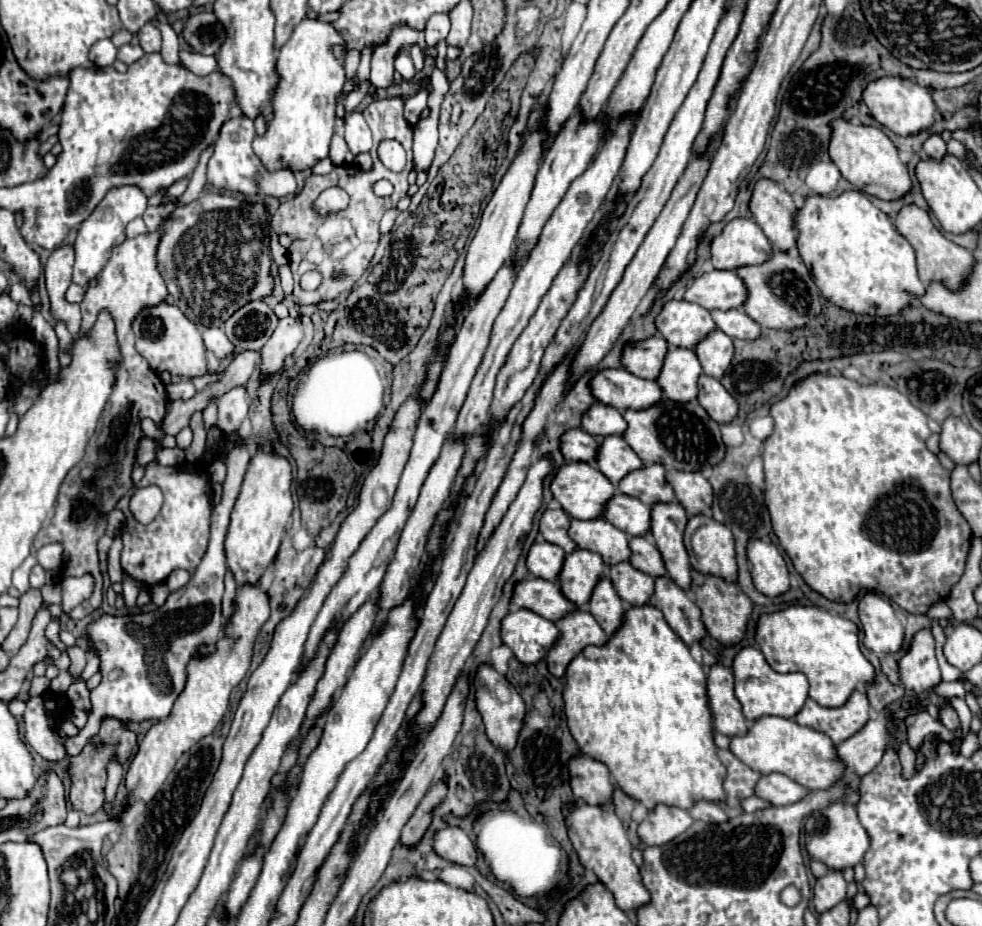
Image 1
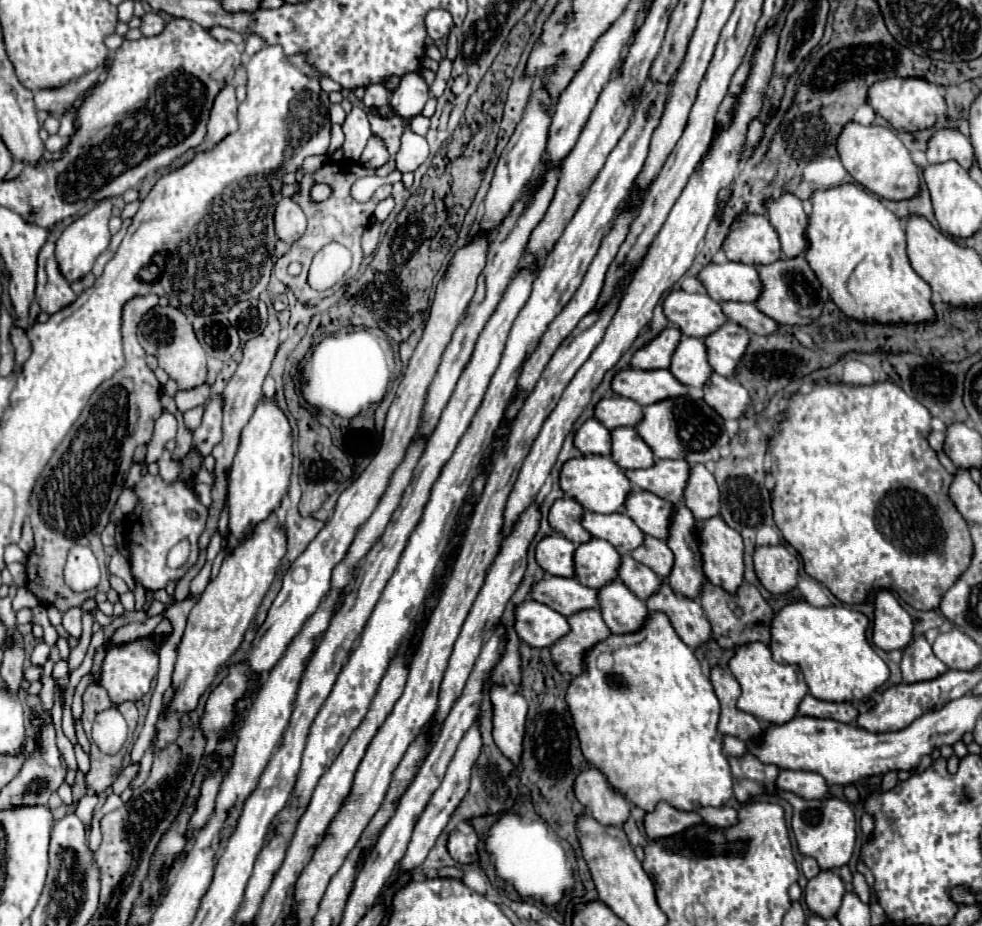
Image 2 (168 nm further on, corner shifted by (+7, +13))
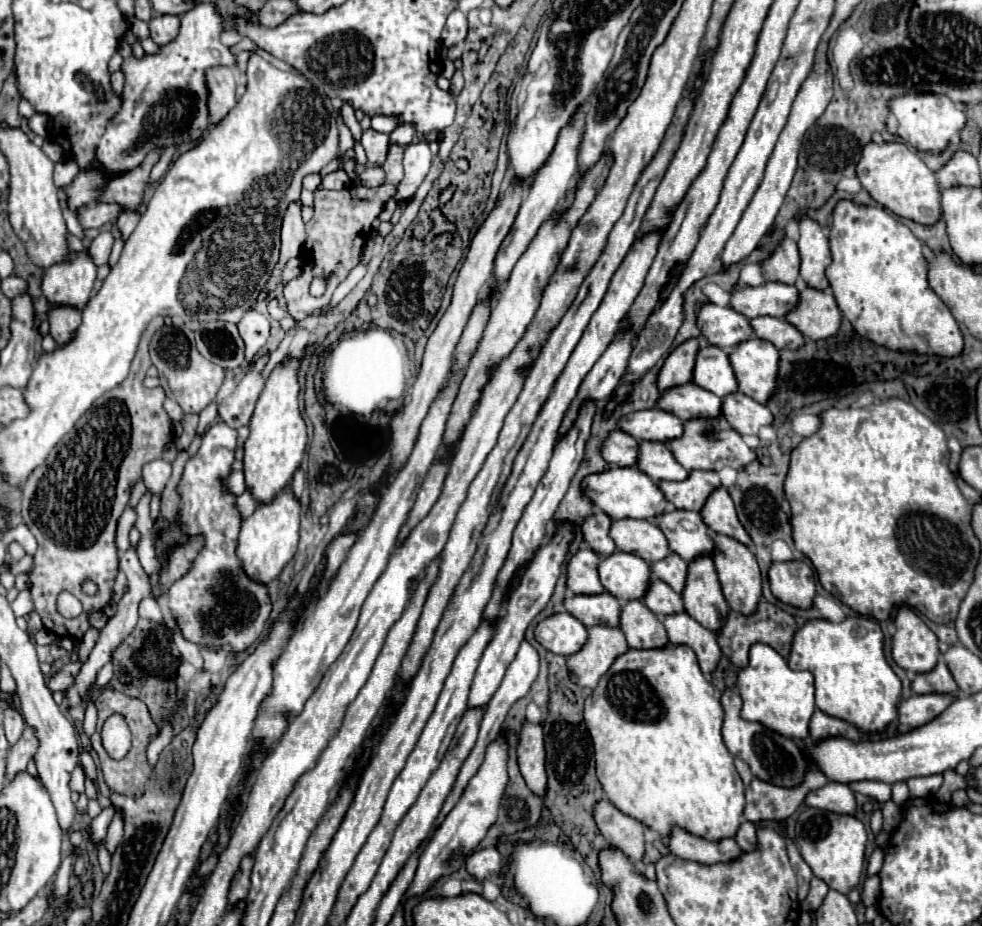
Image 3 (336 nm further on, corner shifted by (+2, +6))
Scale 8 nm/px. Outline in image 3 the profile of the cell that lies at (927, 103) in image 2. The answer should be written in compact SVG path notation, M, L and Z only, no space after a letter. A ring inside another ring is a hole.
M902 94L892 98L888 106L898 120L898 136L922 152L942 152L950 138L966 124L964 112L958 110L956 104L944 94Z

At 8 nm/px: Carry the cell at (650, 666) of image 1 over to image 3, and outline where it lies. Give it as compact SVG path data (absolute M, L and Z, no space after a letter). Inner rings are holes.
M678 644L678 646L664 646L664 648L652 648L652 650L626 650L624 654L620 654L620 658L614 660L614 664L608 668L608 672L600 678L598 686L588 694L586 702L584 702L584 722L588 726L592 744L594 744L594 758L596 758L596 776L604 788L606 798L624 814L640 820L642 824L646 824L648 828L656 830L660 836L668 836L672 826L680 826L684 830L688 830L690 834L708 838L712 842L718 842L720 838L732 838L740 826L740 814L744 810L744 784L734 768L734 756L728 752L728 748L724 746L722 740L722 720L724 720L724 710L720 700L714 696L714 688L712 684L704 678L698 662L696 662L696 654L692 648Z

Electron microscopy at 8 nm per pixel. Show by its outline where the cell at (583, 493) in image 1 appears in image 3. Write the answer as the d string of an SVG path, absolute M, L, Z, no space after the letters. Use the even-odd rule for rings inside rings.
M636 466L628 468L608 468L604 472L594 472L588 474L582 480L582 492L586 498L594 502L600 510L604 510L612 520L620 518L644 518L650 520L666 510L666 500L664 494L660 492L658 484L650 480L644 472L640 472Z

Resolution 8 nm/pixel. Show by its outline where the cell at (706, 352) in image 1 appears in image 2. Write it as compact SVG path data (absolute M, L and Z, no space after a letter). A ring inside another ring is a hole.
M727 321L719 331L715 331L715 335L709 335L705 343L711 355L711 367L715 367L715 373L735 379L737 367L747 351L749 339L751 339L751 333L733 321Z

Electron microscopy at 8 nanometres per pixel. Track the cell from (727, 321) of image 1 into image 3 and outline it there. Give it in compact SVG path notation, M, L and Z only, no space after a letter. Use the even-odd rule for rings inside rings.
M758 316L758 318L752 318L750 322L752 322L752 330L756 330L756 336L772 342L778 350L782 348L796 350L804 344L804 336L782 318Z

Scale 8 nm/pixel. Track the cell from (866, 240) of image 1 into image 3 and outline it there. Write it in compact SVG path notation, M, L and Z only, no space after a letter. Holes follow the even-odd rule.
M840 200L832 212L828 240L832 250L832 264L826 270L828 284L832 286L842 316L854 326L854 330L862 338L868 338L878 346L904 352L938 356L958 356L962 352L964 340L954 316L928 286L922 242L892 212L882 206L862 206L854 204L852 200Z

